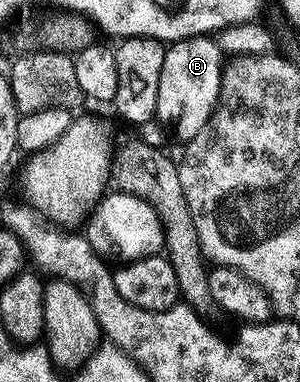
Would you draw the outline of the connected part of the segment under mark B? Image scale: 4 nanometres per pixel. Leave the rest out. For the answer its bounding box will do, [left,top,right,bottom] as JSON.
[156,35,224,145]

